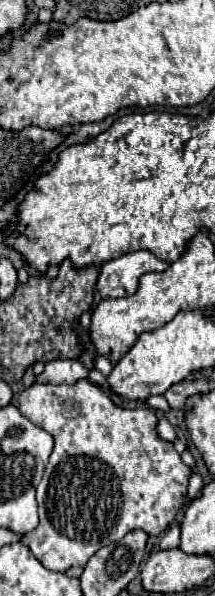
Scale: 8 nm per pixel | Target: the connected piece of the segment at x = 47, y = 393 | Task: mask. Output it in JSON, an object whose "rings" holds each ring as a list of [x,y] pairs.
{"rings":[[[78,380],[66,386],[32,384],[20,394],[18,408],[30,422],[44,428],[54,438],[52,456],[36,488],[40,524],[20,538],[44,568],[64,572],[72,566],[84,566],[94,552],[122,540],[136,528],[158,536],[174,522],[178,510],[186,502],[192,470],[180,460],[172,442],[158,438],[158,416],[152,408],[142,406],[128,412],[116,406],[108,394],[90,380]]]}

